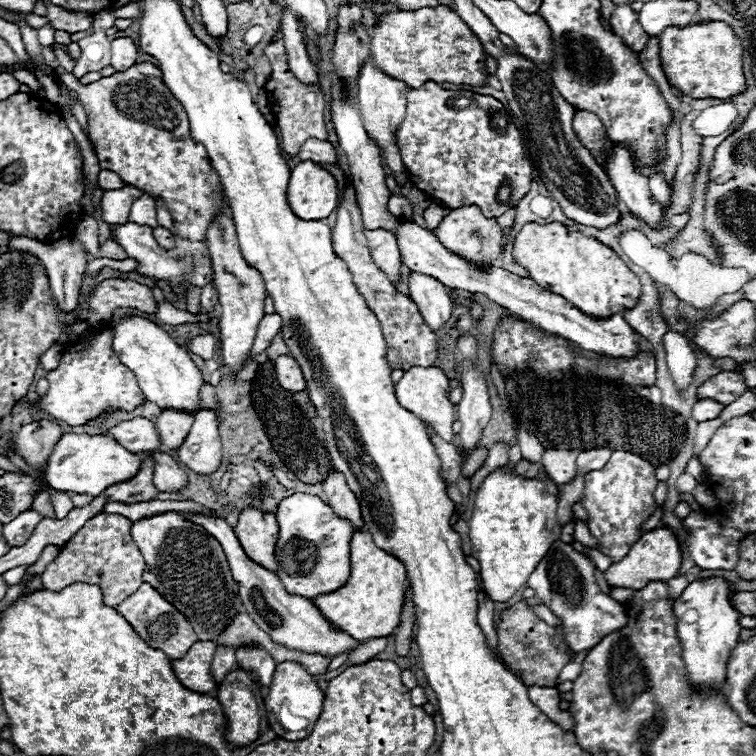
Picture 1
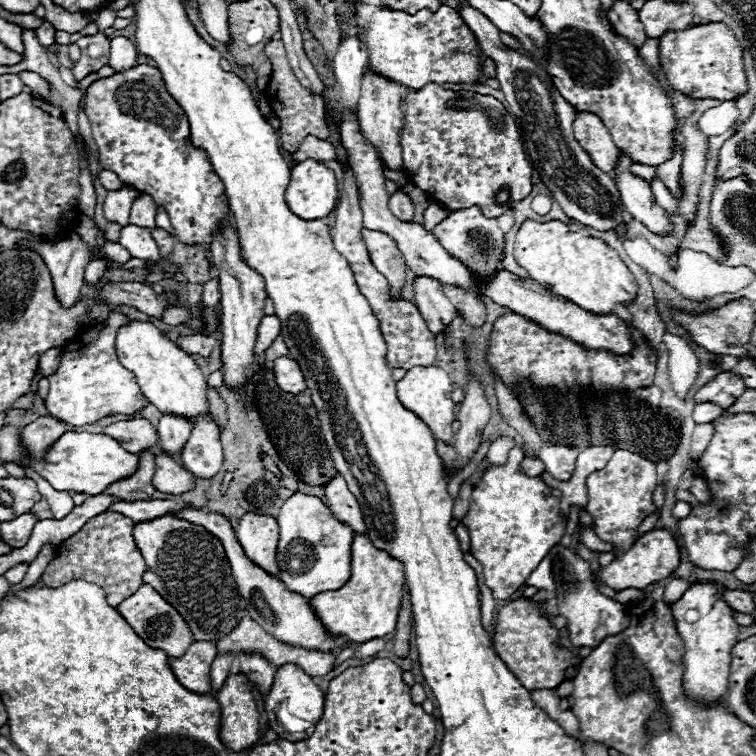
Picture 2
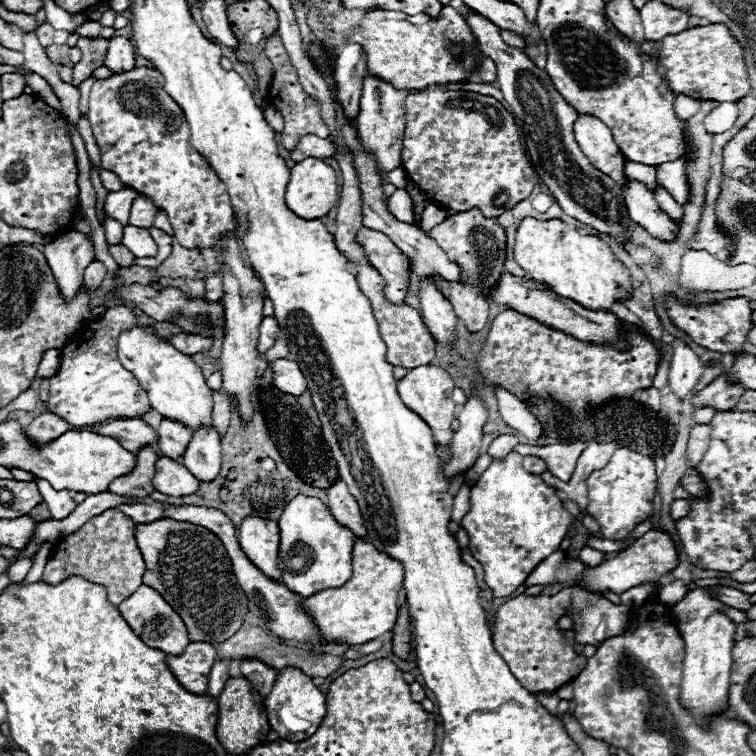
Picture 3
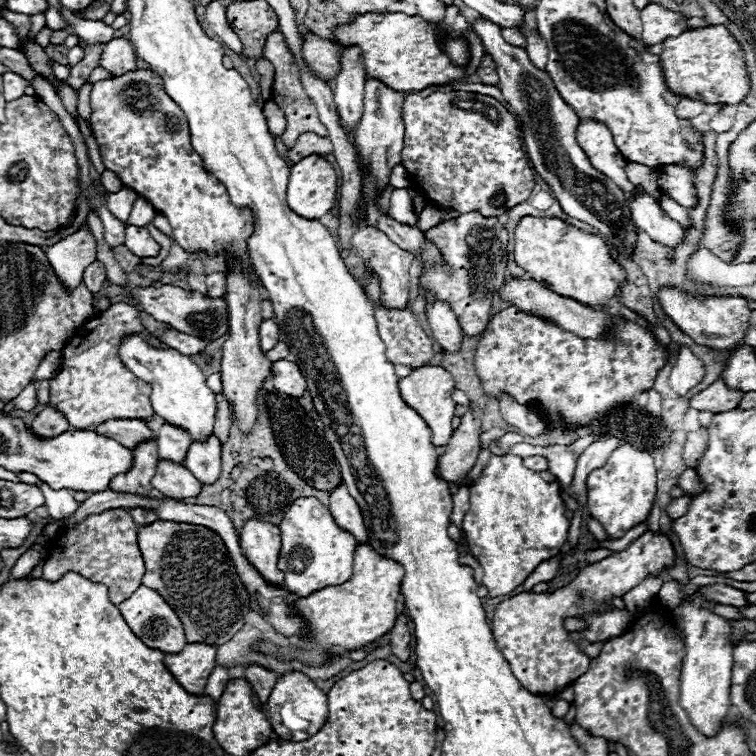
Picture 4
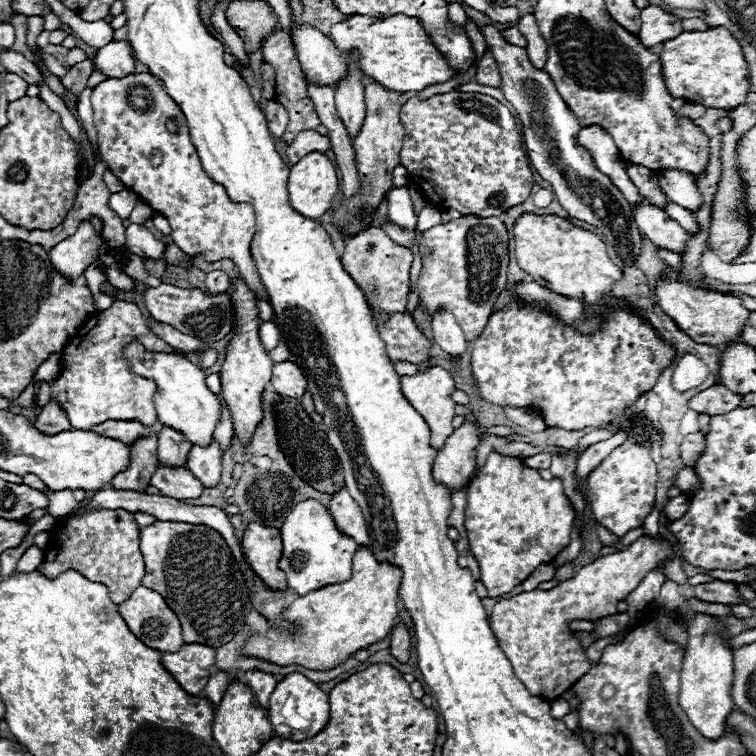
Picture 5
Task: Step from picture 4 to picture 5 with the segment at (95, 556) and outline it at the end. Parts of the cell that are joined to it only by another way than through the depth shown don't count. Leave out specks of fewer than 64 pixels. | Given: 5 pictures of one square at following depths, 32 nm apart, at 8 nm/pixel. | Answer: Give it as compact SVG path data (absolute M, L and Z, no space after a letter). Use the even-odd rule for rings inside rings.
M98 510L84 512L82 516L70 514L60 526L60 534L54 534L54 544L46 550L42 562L42 574L46 578L58 578L66 570L76 570L92 582L106 584L110 600L114 604L124 602L144 576L144 558L140 552L140 526L126 510Z

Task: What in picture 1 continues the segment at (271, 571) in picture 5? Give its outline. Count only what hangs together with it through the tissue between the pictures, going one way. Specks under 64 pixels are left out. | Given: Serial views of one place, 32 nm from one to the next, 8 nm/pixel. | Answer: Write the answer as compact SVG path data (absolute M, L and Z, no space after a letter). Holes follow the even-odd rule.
M246 506L238 516L234 532L250 560L276 572L274 548L278 540L278 524L274 514L262 512L254 506Z

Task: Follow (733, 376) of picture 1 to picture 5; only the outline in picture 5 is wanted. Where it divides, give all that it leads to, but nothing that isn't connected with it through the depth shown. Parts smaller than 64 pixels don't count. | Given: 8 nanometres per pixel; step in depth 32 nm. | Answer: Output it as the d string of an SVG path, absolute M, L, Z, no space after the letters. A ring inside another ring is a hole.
M714 384L706 390L702 390L700 394L696 394L694 398L690 398L688 406L696 412L704 412L704 414L722 414L722 412L730 412L734 408L740 406L740 400L742 396L740 394L734 394L732 390L728 390L724 384Z

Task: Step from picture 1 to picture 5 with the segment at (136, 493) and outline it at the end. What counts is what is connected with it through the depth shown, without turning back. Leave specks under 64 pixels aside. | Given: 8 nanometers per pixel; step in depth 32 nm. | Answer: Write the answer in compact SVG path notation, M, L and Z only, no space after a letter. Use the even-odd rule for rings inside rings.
M148 436L140 438L130 446L130 468L112 480L114 490L132 490L132 492L146 492L150 486L150 478L154 476L154 470L158 466L158 456L156 456L156 444L158 436Z

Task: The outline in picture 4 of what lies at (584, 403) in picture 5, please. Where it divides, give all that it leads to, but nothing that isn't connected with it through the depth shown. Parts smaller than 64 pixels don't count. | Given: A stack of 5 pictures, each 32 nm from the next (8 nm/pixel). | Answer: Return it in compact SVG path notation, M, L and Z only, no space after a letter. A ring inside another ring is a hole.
M508 306L490 320L478 344L474 368L484 392L494 398L498 398L500 392L508 392L520 404L538 400L560 424L568 426L598 422L608 410L632 402L636 392L652 388L668 356L652 332L636 322L618 318L614 328L614 338L582 340L542 318Z

